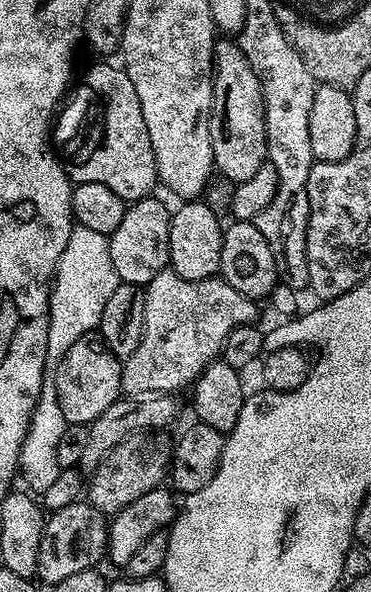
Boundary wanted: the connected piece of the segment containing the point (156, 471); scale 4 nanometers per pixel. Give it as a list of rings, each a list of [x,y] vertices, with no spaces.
[[[147,431],[124,439],[124,443],[108,451],[104,460],[89,474],[89,504],[95,505],[104,515],[113,515],[118,510],[128,507],[132,499],[148,495],[148,491],[159,488],[167,480],[171,456],[171,442],[166,442],[157,432]]]

